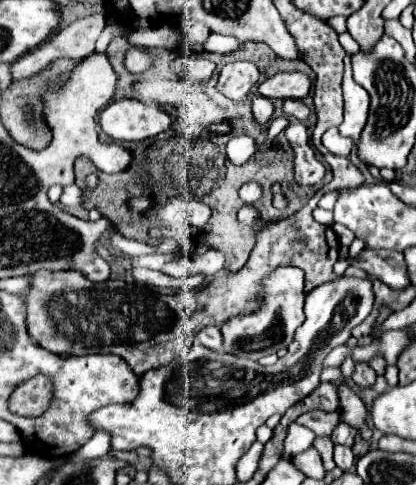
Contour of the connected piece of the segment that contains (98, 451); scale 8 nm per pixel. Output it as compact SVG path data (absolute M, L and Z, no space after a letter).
M94 433L94 437L84 445L80 447L74 455L78 455L80 459L96 459L96 457L102 457L110 451L110 435L108 433Z

